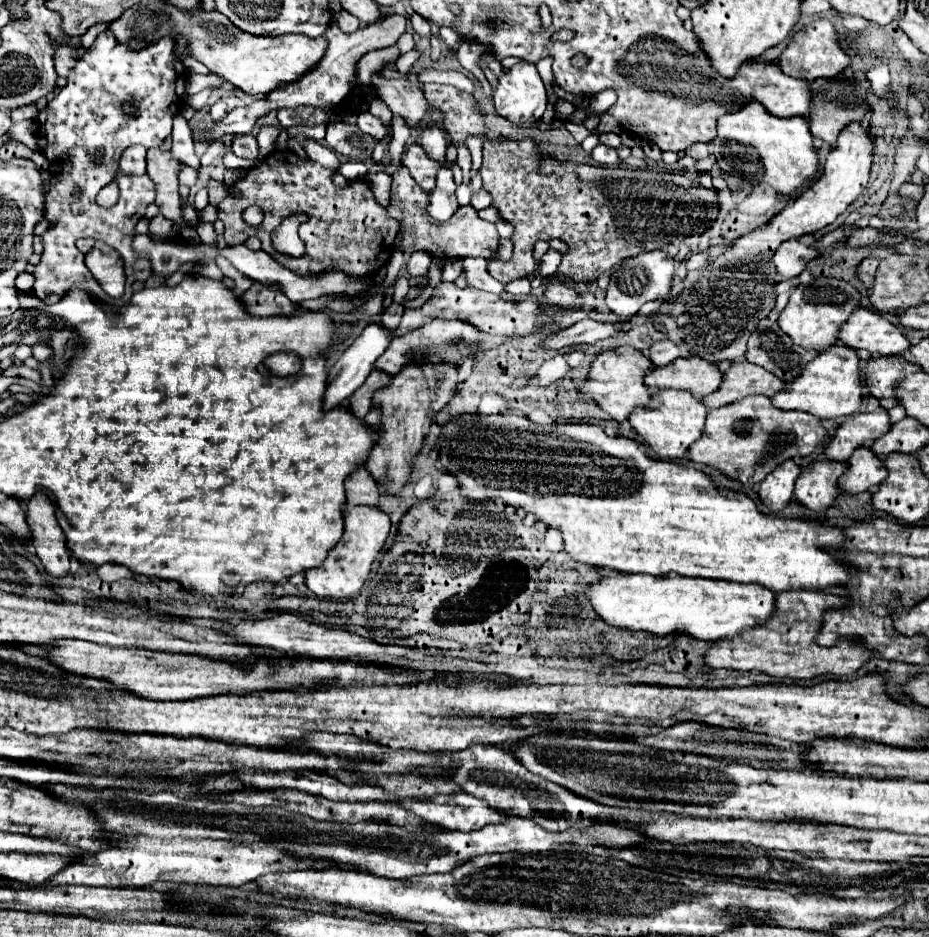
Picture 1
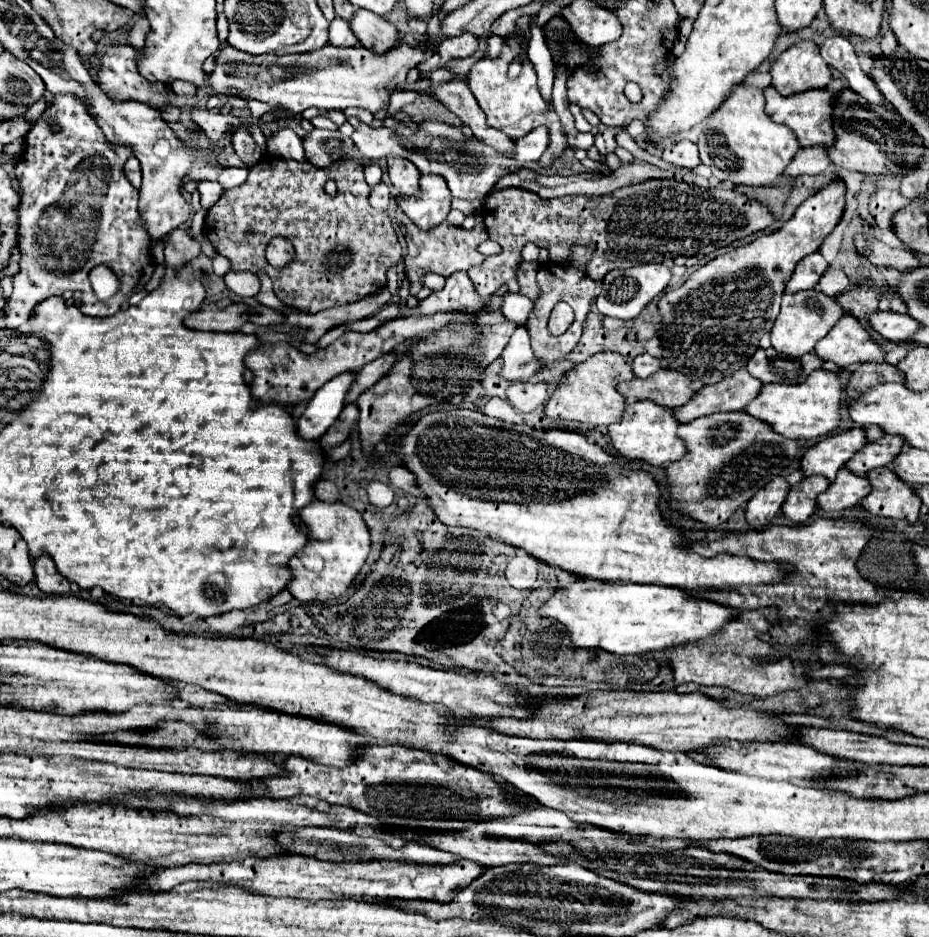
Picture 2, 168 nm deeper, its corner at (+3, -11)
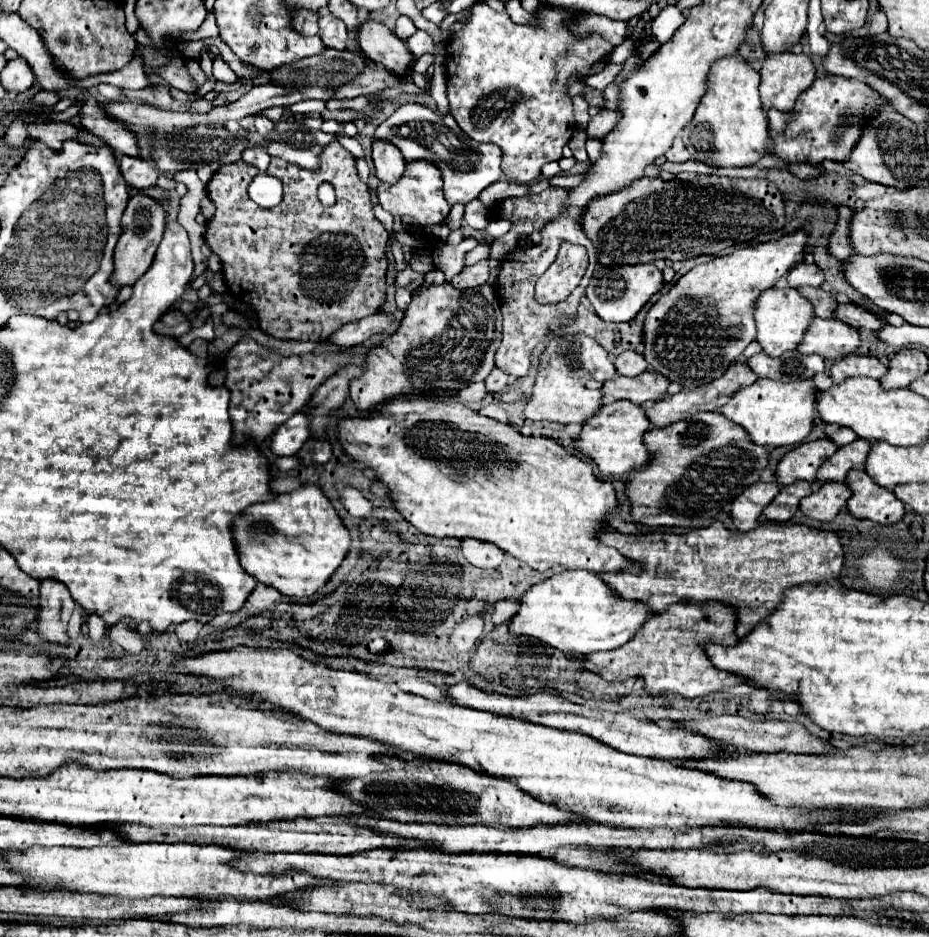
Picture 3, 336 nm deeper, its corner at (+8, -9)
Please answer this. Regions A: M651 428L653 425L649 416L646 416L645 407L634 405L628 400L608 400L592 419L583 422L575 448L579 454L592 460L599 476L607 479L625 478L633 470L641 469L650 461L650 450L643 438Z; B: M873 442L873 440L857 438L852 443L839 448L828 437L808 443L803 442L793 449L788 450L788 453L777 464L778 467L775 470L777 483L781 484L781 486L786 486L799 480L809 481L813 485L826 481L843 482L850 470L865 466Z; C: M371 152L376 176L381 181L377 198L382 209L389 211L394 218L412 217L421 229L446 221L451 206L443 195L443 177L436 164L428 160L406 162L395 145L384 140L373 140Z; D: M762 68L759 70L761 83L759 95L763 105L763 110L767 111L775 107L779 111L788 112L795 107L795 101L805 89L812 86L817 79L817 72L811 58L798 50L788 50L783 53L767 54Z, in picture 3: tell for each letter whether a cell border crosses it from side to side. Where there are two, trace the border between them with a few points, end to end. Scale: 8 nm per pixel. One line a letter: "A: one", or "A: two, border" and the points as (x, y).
A: one
B: two, border (838, 448), (817, 469), (817, 482)
C: two, border (407, 162), (401, 177), (395, 182), (392, 184), (381, 182)
D: one

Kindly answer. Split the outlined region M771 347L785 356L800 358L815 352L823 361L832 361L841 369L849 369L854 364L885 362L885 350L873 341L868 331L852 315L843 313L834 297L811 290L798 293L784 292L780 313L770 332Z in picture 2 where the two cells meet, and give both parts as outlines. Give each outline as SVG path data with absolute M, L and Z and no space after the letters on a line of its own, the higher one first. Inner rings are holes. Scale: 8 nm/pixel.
M811 290L798 293L784 292L780 313L770 332L771 347L785 356L800 358L806 353L814 352L817 342L829 333L829 330L843 318L843 309L834 297Z
M847 314L817 342L814 352L823 361L832 361L841 369L867 362L881 364L886 358L884 347L873 341L855 317Z

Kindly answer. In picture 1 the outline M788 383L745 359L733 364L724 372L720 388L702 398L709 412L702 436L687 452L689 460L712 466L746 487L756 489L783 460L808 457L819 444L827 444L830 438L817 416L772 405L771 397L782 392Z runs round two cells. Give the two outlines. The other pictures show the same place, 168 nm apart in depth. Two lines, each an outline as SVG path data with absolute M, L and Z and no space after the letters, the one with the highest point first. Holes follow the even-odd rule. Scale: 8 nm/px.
M743 359L743 362L733 364L724 372L720 388L702 398L702 402L708 409L716 409L748 396L774 397L778 392L782 392L788 383L787 380L779 379L766 369Z
M748 396L722 408L709 409L705 428L687 452L689 460L720 470L746 487L755 488L783 460L808 457L819 444L829 439L822 420L798 410L782 410L772 405L771 397Z

